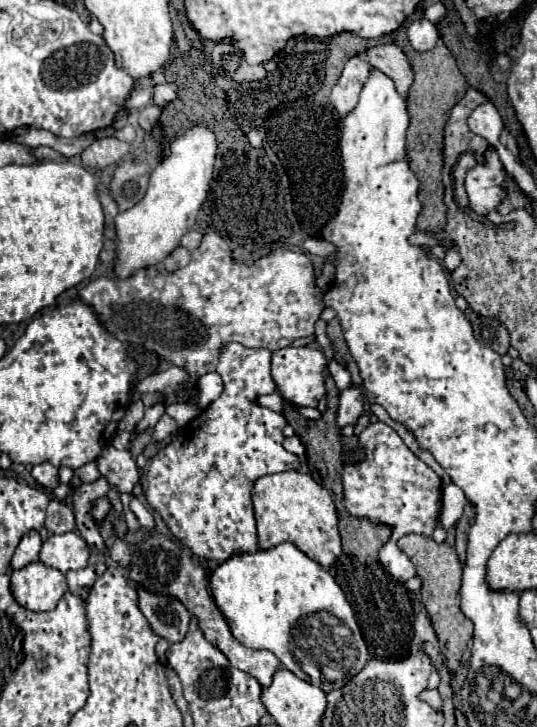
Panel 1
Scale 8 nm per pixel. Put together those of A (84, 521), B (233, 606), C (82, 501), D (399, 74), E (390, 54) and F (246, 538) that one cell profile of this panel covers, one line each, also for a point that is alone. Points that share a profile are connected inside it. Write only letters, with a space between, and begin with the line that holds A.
A C
B
D E
F

